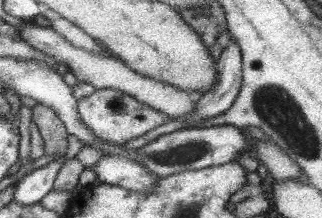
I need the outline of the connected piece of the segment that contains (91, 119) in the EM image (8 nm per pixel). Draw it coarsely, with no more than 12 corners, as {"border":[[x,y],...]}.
{"border":[[111,88],[76,102],[83,127],[121,145],[163,113]]}

